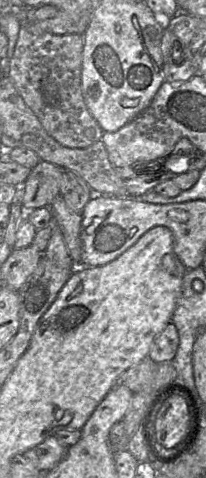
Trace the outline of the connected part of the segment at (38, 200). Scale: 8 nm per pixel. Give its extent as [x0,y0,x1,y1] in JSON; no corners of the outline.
[22,161,63,211]

